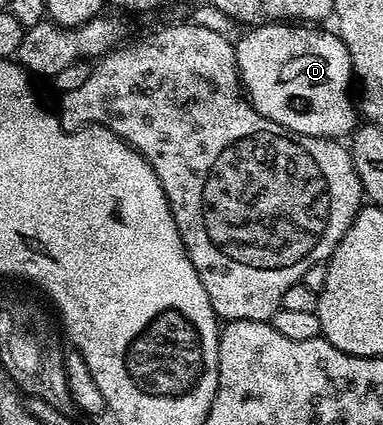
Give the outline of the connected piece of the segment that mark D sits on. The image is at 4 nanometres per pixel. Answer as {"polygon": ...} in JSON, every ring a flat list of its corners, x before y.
{"polygon":[[269,21,253,26,239,40,235,40,236,64,240,81,252,108,262,117,282,125,299,135,313,135,339,140,351,136,358,126,358,111,354,99,348,96,348,82,353,82,350,53,339,35,331,30,319,31,316,25,293,25,288,21]]}

